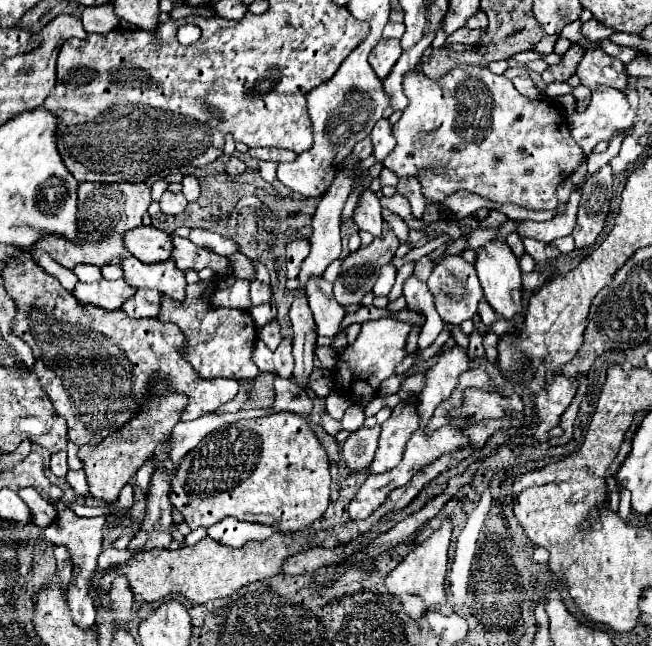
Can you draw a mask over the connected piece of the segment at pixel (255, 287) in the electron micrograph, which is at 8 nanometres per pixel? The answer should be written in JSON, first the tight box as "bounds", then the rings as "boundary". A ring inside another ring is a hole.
{"bounds":[250,280,272,306],"boundary":[[[254,280],[252,286],[250,286],[250,298],[252,298],[252,304],[254,304],[254,306],[270,302],[270,298],[272,298],[272,286]]]}

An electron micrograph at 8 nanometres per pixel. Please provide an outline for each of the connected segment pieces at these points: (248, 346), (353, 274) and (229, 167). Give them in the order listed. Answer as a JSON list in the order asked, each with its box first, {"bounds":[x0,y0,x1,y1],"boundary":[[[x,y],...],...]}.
[{"bounds":[158,274,260,378],"boundary":[[[214,274],[208,280],[198,280],[196,284],[186,286],[186,298],[182,302],[170,300],[168,296],[162,296],[162,306],[158,312],[160,322],[172,322],[176,324],[184,338],[184,358],[192,364],[192,368],[198,372],[200,378],[256,378],[260,372],[256,364],[252,362],[252,350],[256,342],[256,324],[252,316],[246,310],[234,310],[234,308],[220,308],[214,306],[210,296],[214,294],[218,282],[222,280],[222,274]]]},{"bounds":[334,222,400,306],"boundary":[[[384,222],[384,230],[380,238],[374,238],[370,246],[352,252],[342,262],[342,272],[334,282],[336,300],[342,306],[360,304],[364,294],[370,292],[374,282],[378,280],[380,268],[392,262],[398,246],[400,246],[400,240],[396,238],[390,224]]]},{"bounds":[226,156,246,176],"boundary":[[[232,156],[232,158],[226,162],[226,172],[228,172],[230,176],[240,176],[244,170],[246,170],[246,164],[244,164],[238,156]]]}]

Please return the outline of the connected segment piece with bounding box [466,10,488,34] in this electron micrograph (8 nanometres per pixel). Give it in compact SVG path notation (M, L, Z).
M480 10L474 18L470 18L470 20L468 20L468 24L466 24L466 26L468 26L468 28L472 28L472 30L474 30L474 28L476 28L476 30L482 30L482 32L486 34L486 30L488 30L488 18L486 18L486 14Z

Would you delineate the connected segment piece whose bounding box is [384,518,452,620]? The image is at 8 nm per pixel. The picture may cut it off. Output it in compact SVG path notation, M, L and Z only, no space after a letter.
M442 518L440 528L422 544L414 546L408 556L388 574L384 580L390 594L394 594L402 606L404 612L418 620L428 608L434 608L436 604L446 602L446 572L448 572L448 546L452 538L452 518Z

